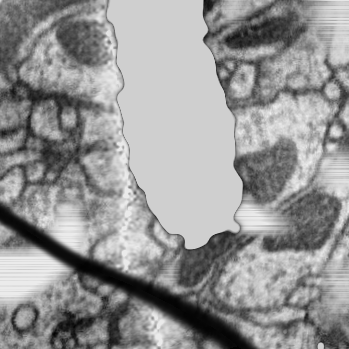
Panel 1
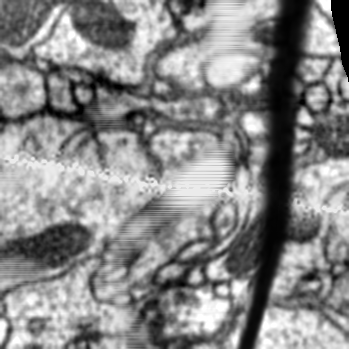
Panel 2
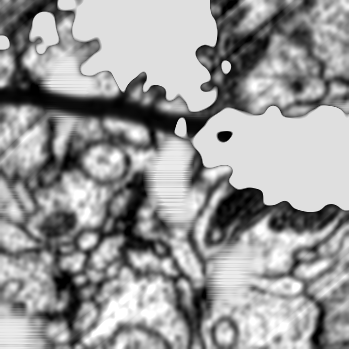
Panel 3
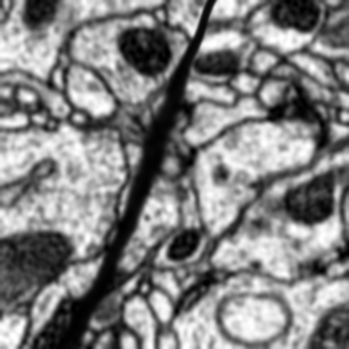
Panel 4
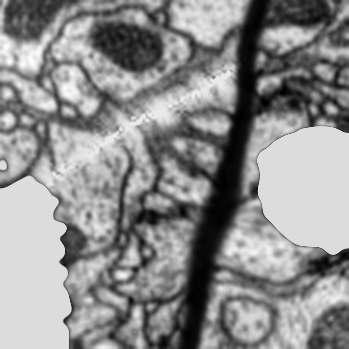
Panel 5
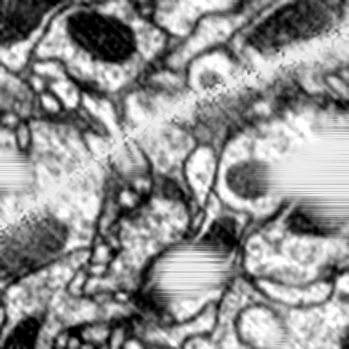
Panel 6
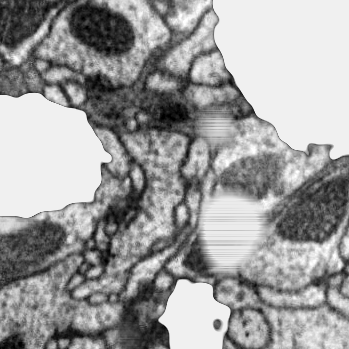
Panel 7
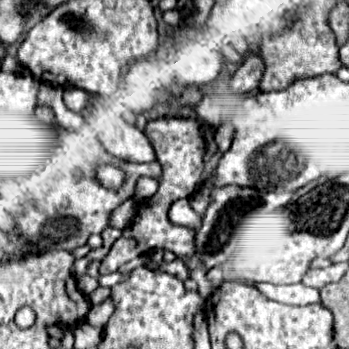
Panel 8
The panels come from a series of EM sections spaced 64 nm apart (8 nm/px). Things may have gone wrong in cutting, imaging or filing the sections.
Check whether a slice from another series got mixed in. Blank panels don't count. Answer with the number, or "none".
none

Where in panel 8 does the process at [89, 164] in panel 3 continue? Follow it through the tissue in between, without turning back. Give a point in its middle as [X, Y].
[111, 178]

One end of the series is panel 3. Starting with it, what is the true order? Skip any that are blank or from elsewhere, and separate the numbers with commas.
3, 8, 1, 2, 7, 6, 5, 4

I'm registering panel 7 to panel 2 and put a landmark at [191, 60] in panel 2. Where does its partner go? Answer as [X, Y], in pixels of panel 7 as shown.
[176, 61]

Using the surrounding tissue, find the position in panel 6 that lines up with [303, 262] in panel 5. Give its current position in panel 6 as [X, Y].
[320, 268]

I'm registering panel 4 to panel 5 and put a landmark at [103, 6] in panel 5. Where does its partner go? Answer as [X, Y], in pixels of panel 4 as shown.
[114, 7]

